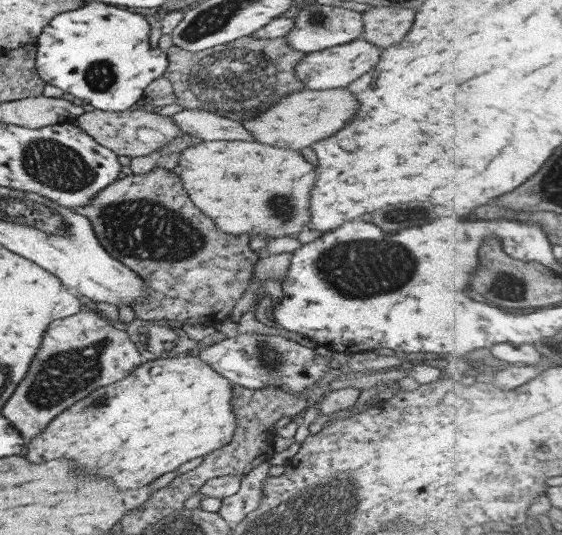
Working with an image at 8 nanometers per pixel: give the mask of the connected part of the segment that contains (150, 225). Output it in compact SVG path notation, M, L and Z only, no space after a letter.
M158 166L149 171L149 173L141 175L131 174L123 179L117 179L111 182L105 189L102 189L95 195L90 201L90 204L73 208L73 210L75 213L83 214L83 217L89 219L99 243L103 245L107 253L111 254L111 257L123 262L123 265L131 268L142 277L146 285L150 286L150 296L148 296L150 299L143 301L143 303L138 303L133 307L138 318L141 318L143 321L180 321L183 324L202 324L219 328L221 322L231 315L236 303L243 297L243 292L247 289L249 280L252 277L252 269L258 261L258 254L251 250L249 246L249 236L241 235L234 237L233 235L227 235L222 229L217 229L215 223L213 223L207 215L203 215L203 213L189 201L187 193L185 193L185 189L183 189L183 182L177 175L177 170L165 170L158 168Z

